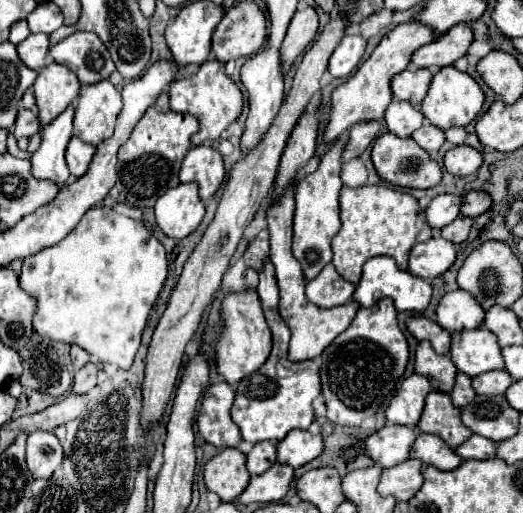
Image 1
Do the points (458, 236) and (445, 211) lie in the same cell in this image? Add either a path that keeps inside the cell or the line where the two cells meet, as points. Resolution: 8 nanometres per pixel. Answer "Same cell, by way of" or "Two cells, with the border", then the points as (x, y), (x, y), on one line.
Two cells, with the border (440, 232), (444, 227), (446, 227), (446, 225), (449, 225), (454, 219), (457, 219), (461, 214)

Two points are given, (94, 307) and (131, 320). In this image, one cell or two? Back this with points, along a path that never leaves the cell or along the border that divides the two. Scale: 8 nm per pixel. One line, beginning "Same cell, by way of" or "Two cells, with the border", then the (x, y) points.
Same cell, by way of (113, 316)

